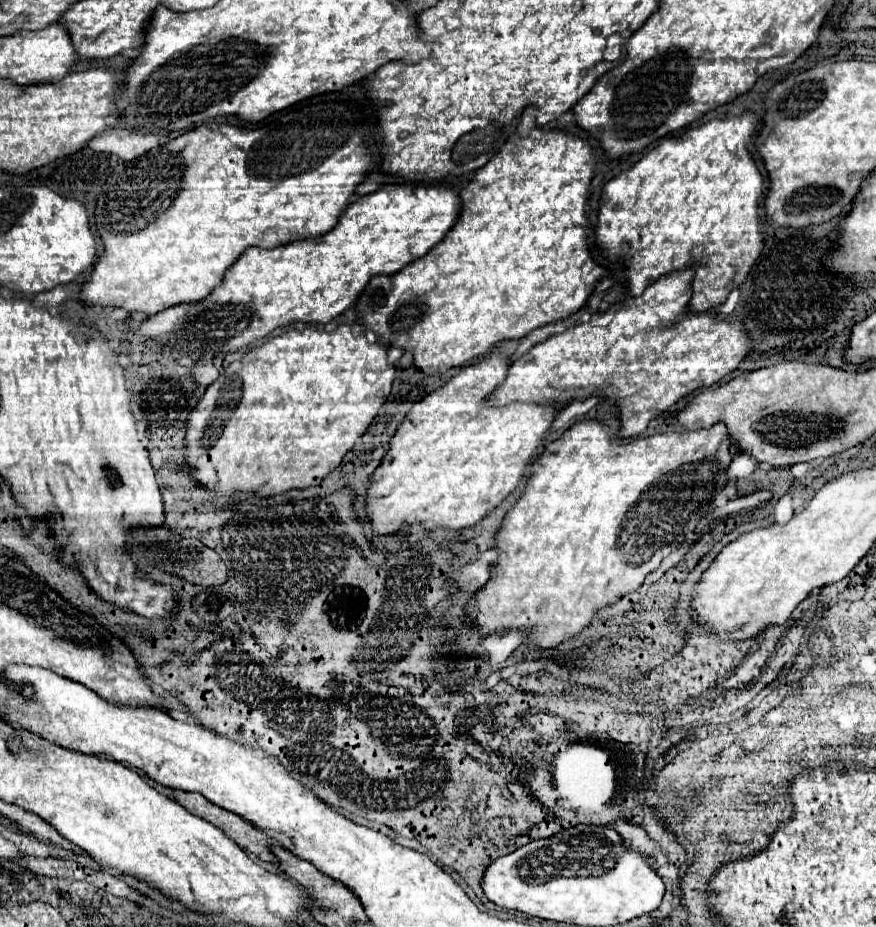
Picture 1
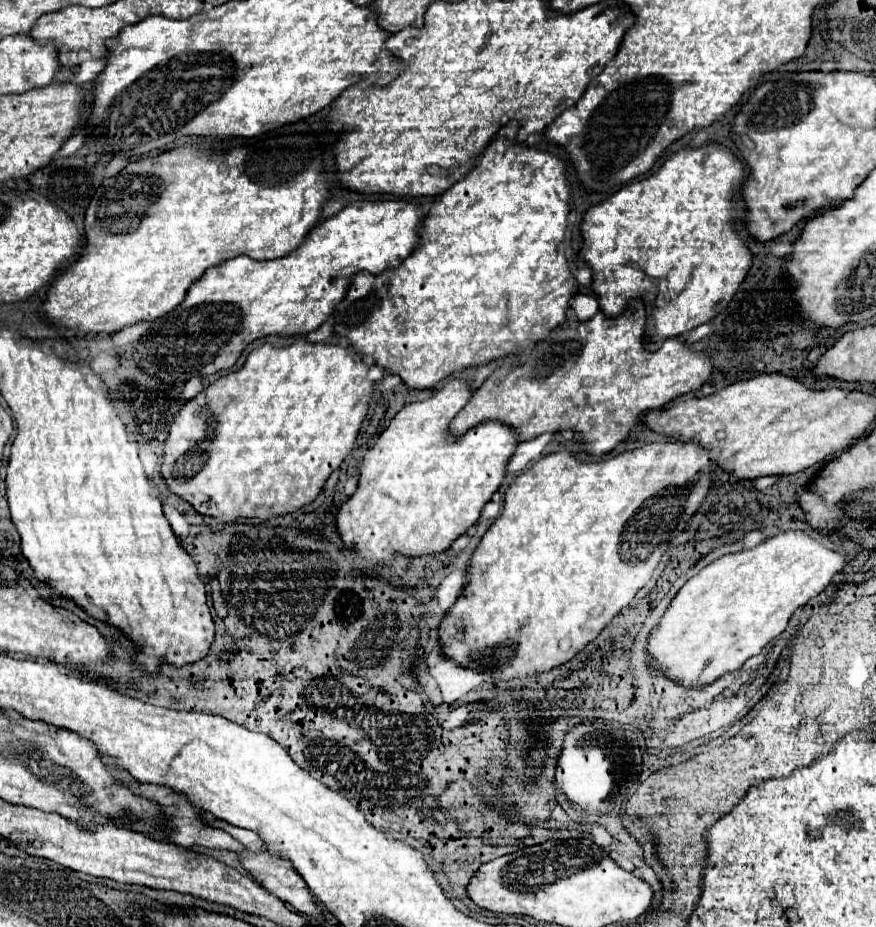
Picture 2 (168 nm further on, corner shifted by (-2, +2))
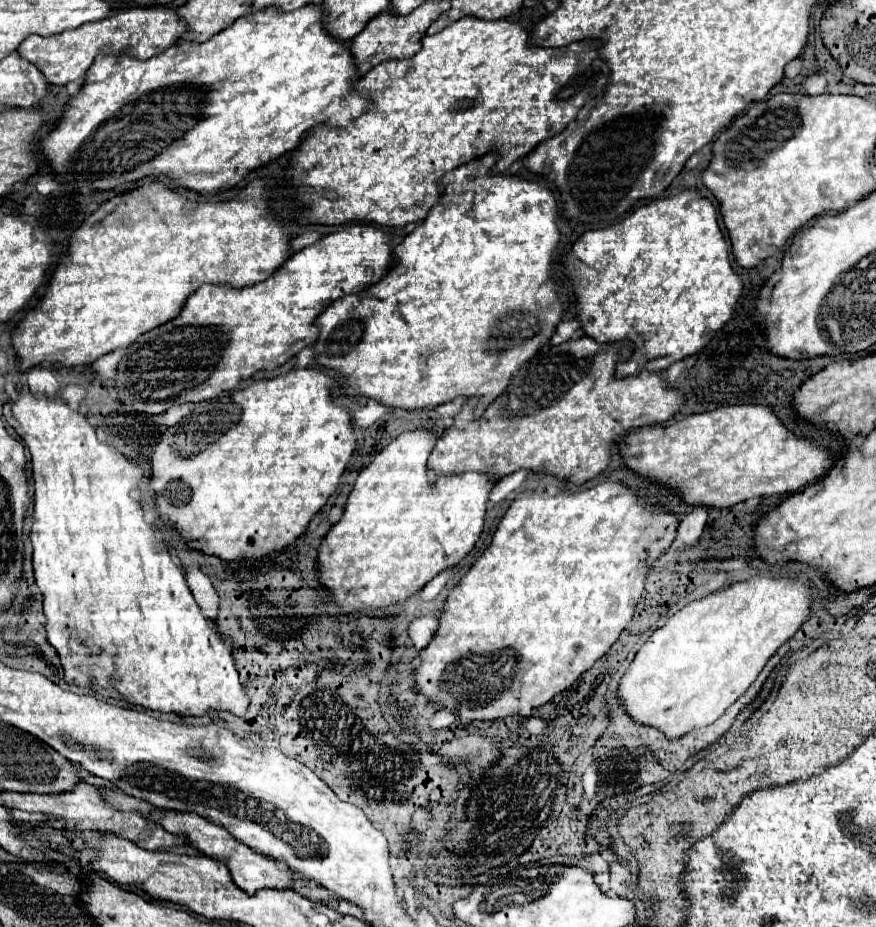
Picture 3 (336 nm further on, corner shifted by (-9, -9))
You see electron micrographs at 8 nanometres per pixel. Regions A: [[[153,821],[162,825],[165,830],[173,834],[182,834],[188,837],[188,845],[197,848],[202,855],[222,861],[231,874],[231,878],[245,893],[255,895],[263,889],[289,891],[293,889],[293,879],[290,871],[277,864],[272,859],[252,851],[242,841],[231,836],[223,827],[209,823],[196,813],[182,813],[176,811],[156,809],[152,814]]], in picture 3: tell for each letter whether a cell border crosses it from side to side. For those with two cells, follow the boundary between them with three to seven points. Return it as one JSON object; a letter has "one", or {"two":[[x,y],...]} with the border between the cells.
{"A":"one"}

